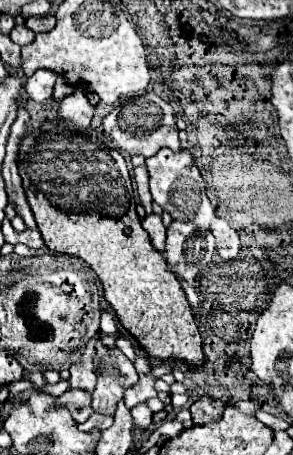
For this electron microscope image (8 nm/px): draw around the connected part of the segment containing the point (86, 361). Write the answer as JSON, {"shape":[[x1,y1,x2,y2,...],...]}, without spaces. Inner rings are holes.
{"shape":[[98,334,90,340,88,344,88,354,82,356,80,362,72,364,70,366,70,378,68,378,68,384,70,388,80,388,80,390,86,390,86,392,94,392,94,386,96,386,96,374,94,374,94,344,98,340]]}

